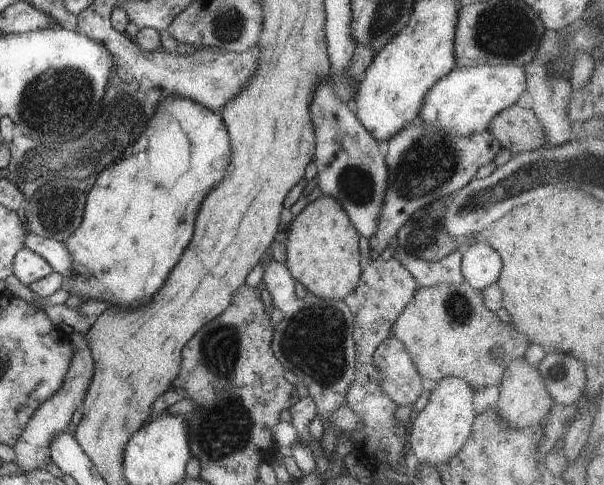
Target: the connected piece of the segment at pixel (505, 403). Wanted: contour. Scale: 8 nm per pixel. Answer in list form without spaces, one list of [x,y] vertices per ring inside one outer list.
[[[524,359],[514,360],[505,368],[500,385],[500,400],[494,408],[500,414],[500,418],[504,418],[508,426],[512,426],[512,430],[538,425],[554,406],[554,400],[544,384],[544,378],[540,376],[540,370]]]

